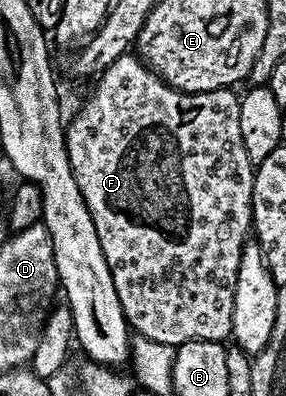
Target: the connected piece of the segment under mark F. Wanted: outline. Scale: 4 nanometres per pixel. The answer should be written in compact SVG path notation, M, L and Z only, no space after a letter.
M135 53L117 57L94 82L95 88L92 89L91 96L66 124L67 156L73 177L77 181L77 189L81 189L81 197L85 197L85 205L93 217L93 225L101 241L101 253L105 253L109 273L113 273L113 289L117 289L117 301L121 301L128 328L134 334L144 335L174 348L180 347L185 341L217 343L226 340L233 325L233 293L237 289L237 269L241 265L241 253L244 245L249 242L249 232L253 227L251 198L255 167L249 153L245 153L245 141L241 141L240 96L234 95L236 92L226 87L216 91L179 91L168 85L160 75L156 75Z

